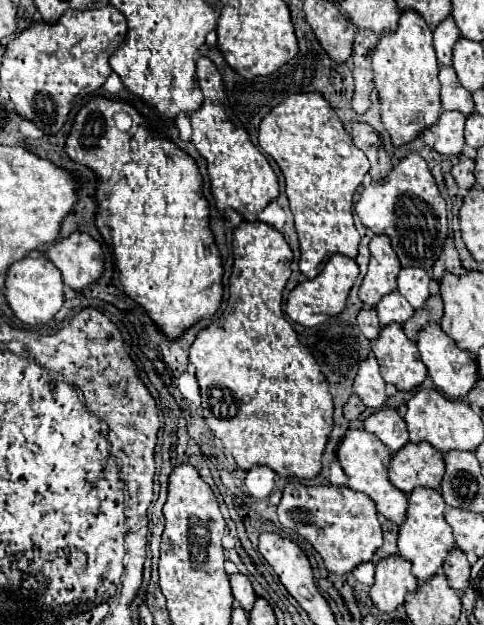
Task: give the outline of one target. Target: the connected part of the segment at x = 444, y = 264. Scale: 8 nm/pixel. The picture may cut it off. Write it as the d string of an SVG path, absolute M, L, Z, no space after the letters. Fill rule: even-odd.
M446 242L442 256L436 260L436 266L434 266L434 270L432 270L432 280L434 280L434 282L440 282L446 272L452 272L452 274L456 274L456 276L462 276L462 274L464 274L464 268L462 268L462 264L460 264L458 252L456 252L456 248L454 248L452 242Z

